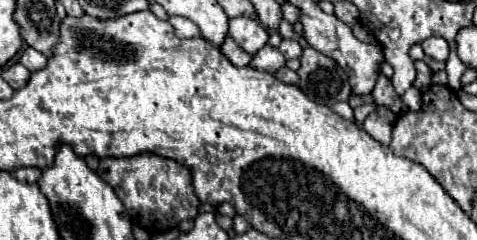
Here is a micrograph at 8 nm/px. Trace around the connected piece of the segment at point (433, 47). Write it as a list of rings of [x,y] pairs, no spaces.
[[[430,37],[422,43],[422,49],[428,57],[436,59],[436,61],[446,61],[448,53],[450,53],[450,45],[448,41],[444,41],[444,37]]]

